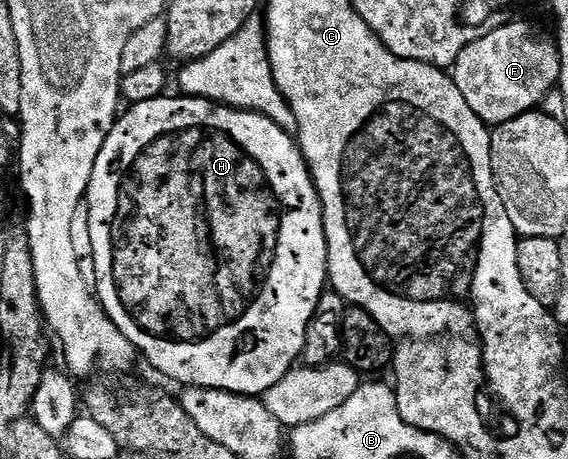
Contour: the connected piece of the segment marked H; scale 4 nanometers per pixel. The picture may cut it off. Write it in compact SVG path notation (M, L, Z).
M167 98L132 104L128 108L130 111L126 115L124 112L109 130L103 149L99 149L99 157L95 157L87 196L91 249L97 274L95 294L119 333L123 333L123 337L127 337L140 354L141 351L145 354L144 362L165 373L174 384L261 397L302 358L307 325L317 311L321 294L327 289L329 246L317 186L309 175L309 165L301 156L296 138L290 132L279 129L275 121L254 111L240 111L237 107L214 103L211 99Z

